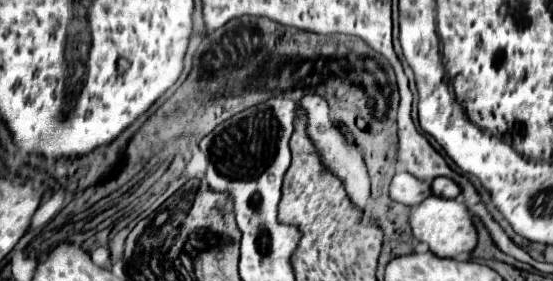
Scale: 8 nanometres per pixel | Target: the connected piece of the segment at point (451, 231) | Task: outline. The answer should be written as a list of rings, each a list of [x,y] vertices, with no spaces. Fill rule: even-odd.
[[[431,196],[419,206],[413,206],[409,224],[413,228],[413,236],[425,242],[429,250],[441,258],[455,258],[457,254],[471,252],[477,246],[477,228],[463,200],[447,200],[447,198]]]

